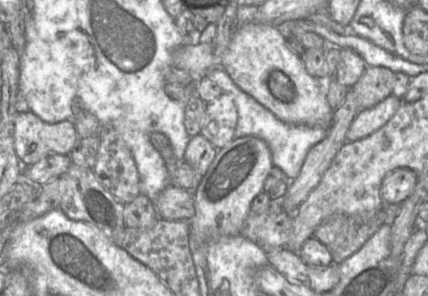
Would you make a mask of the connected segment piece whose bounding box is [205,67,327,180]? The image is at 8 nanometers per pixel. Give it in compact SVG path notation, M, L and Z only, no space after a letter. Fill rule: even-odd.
M222 67L211 68L205 76L217 83L224 93L233 98L238 112L234 137L255 136L264 140L270 149L273 165L279 167L287 179L294 180L299 175L309 150L327 136L327 129L309 128L279 120L269 109L238 87Z

